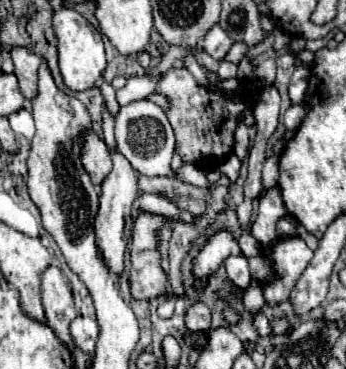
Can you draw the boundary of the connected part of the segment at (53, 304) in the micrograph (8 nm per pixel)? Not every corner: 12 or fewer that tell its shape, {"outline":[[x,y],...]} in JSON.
{"outline":[[56,265],[42,275],[46,323],[70,351],[78,317],[70,285]]}

